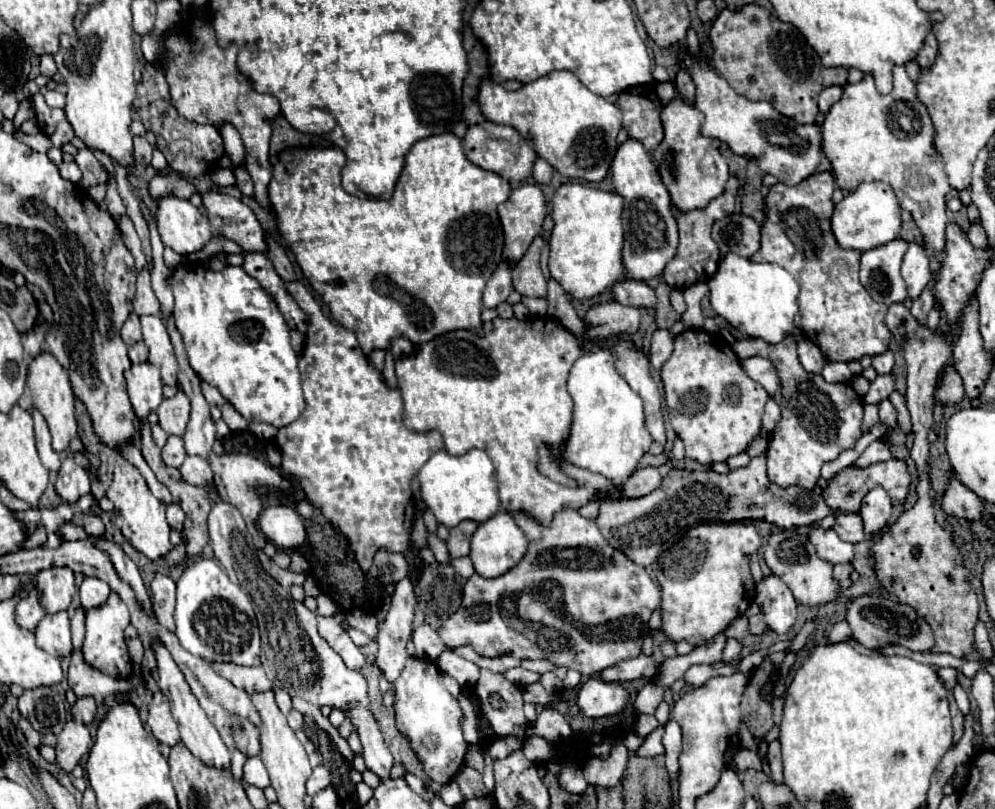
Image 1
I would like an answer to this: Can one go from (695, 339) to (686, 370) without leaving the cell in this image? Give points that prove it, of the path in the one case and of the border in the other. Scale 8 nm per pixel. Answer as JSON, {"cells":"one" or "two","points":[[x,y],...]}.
{"cells":"one","points":[[690,356]]}

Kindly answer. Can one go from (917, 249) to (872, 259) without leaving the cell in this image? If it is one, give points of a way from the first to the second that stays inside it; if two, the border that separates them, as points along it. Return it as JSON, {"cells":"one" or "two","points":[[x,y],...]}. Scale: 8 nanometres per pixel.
{"cells":"two","points":[[908,243],[908,247],[906,247],[905,257],[903,258],[901,266],[901,274],[903,280],[905,281],[905,284],[907,285],[908,296]]}

